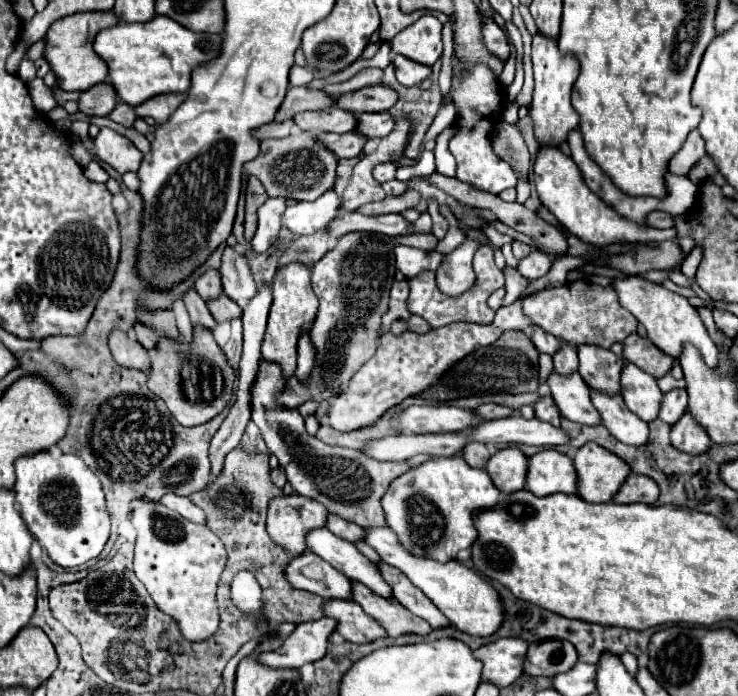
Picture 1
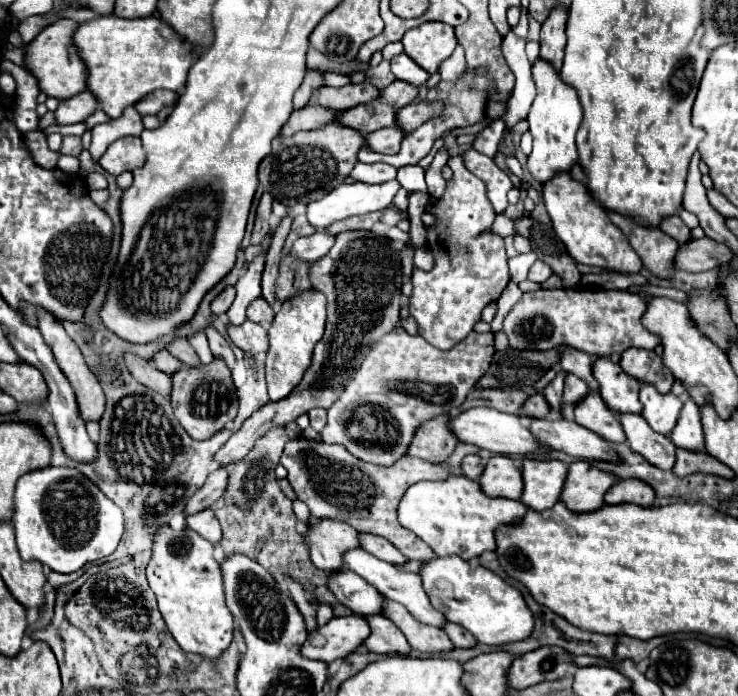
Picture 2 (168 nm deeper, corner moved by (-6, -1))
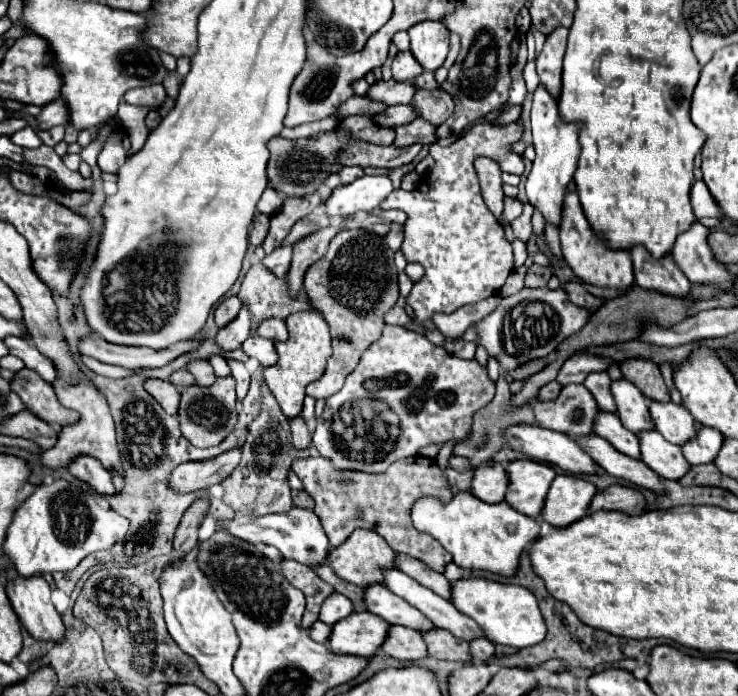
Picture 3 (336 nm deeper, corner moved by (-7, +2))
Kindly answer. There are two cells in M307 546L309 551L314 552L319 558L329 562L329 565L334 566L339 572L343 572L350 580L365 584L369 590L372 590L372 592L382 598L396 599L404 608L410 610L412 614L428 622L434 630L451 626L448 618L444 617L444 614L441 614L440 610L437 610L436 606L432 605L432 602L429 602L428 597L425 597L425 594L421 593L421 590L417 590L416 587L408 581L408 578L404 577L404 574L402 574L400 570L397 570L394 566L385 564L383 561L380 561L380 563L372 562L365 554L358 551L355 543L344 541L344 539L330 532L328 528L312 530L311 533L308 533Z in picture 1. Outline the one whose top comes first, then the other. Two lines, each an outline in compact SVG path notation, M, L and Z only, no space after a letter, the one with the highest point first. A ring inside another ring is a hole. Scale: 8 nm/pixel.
M325 527L307 534L307 546L350 580L365 584L382 598L395 599L392 586L385 582L377 563L360 553L355 543L344 541Z
M383 561L377 563L377 566L385 582L388 582L392 586L396 601L400 602L404 608L407 608L419 618L424 619L434 630L451 626L448 618L444 617L444 614L441 614L440 610L437 610L436 606L432 605L432 602L429 602L428 597L425 597L425 594L421 593L421 590L417 590L412 585L400 570L397 570L394 566L385 564Z

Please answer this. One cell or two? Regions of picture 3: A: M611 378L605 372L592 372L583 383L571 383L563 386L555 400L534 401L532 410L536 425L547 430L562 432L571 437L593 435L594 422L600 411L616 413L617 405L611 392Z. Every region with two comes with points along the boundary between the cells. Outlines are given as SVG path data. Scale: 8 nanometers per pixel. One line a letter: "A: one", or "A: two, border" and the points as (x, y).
A: two, border (583, 383), (594, 397), (600, 410)

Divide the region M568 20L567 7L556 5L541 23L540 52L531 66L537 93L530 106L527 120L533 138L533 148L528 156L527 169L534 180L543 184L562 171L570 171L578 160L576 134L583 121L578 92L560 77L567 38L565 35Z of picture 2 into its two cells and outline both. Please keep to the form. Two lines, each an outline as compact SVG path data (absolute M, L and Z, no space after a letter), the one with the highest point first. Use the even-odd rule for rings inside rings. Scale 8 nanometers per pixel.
M556 5L551 9L545 21L541 23L539 56L542 60L547 60L554 64L557 70L563 65L567 42L565 35L567 20L567 7Z
M539 56L532 64L531 71L537 93L527 116L534 141L528 156L527 169L534 180L543 184L562 171L570 171L578 160L576 134L583 121L583 110L578 92L562 80L554 64Z

